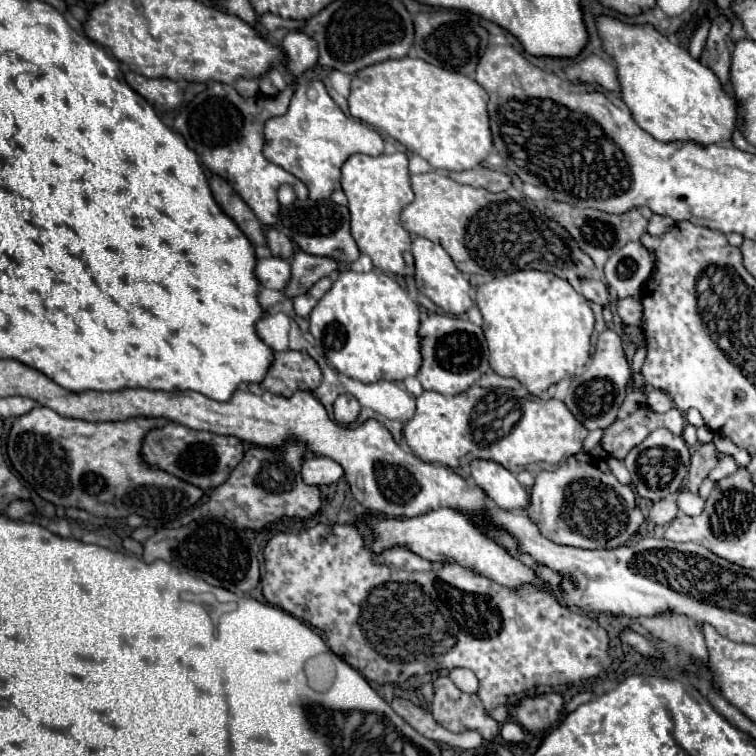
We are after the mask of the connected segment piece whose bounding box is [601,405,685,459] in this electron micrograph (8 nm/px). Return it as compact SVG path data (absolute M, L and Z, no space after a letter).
M647 405L637 407L629 417L617 419L603 435L603 449L615 457L623 459L635 445L639 445L651 431L663 427L673 435L681 435L683 431L683 415L679 409L669 409L667 413L653 413Z

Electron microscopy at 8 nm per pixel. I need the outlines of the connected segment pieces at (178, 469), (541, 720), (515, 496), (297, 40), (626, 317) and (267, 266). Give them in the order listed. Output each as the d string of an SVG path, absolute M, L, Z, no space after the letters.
M167 423L163 429L153 429L143 439L143 459L149 465L163 469L205 491L225 483L229 473L243 459L243 453L245 453L243 443L237 437L223 437L207 431L193 431L177 423Z
M545 693L541 697L527 697L517 707L511 707L513 719L529 733L541 735L561 719L563 697L559 693Z
M475 459L469 463L473 481L505 511L525 509L529 505L529 495L517 481L517 477L495 461Z
M289 31L281 47L287 55L287 71L291 71L295 77L317 63L317 43L303 31Z
M625 297L617 301L617 313L623 319L623 323L633 325L633 327L641 327L643 321L643 307L641 301L635 297Z
M267 257L257 259L255 277L261 287L281 291L289 283L289 263L281 257Z

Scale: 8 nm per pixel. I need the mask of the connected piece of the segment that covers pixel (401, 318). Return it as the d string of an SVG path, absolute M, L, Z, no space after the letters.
M361 255L357 261L339 273L333 287L321 297L315 309L309 315L309 331L315 337L315 343L323 347L325 357L333 363L333 367L355 381L361 383L375 383L375 381L403 381L411 377L421 367L421 353L419 353L419 307L407 295L405 289L399 287L395 279L381 273L372 263Z

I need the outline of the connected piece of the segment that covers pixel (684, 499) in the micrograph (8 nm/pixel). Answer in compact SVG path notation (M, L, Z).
M681 489L679 495L677 495L677 505L687 515L699 515L703 511L705 501L699 495L689 493L689 489Z

